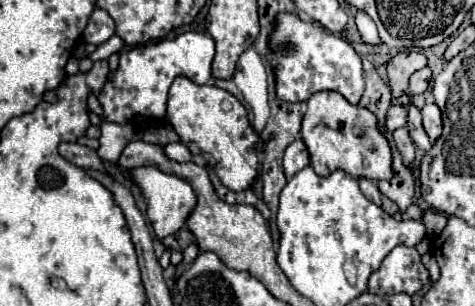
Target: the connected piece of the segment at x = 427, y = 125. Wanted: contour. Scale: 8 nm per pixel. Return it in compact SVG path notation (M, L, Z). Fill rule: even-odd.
M424 105L422 109L422 117L424 117L424 129L428 133L428 137L432 141L436 141L442 133L442 113L438 105Z

